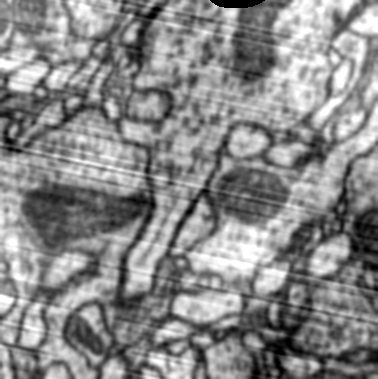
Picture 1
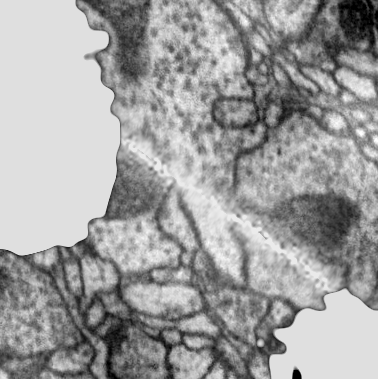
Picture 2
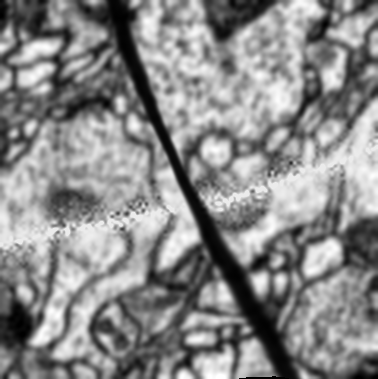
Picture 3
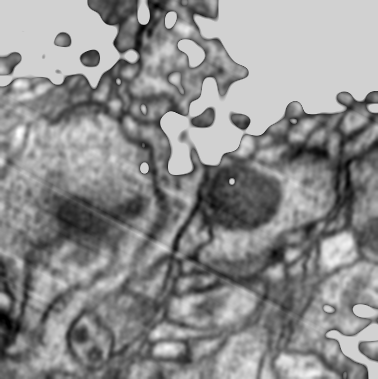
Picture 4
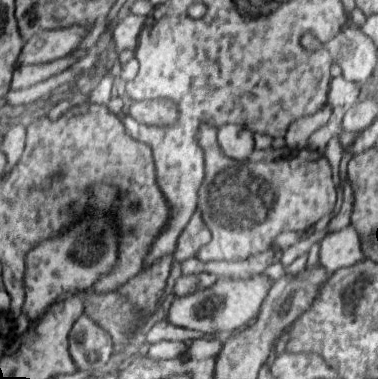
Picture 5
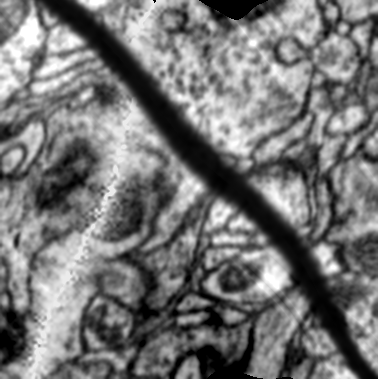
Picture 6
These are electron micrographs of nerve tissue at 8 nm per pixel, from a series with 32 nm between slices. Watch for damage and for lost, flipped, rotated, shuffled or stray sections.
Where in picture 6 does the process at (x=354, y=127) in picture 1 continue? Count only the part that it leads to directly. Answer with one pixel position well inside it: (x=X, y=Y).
(x=354, y=116)

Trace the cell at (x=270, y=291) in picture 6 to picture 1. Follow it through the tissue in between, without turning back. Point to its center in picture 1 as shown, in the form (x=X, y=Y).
(x=197, y=308)

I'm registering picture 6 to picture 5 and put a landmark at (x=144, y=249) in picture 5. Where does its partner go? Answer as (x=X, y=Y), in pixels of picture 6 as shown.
(x=175, y=217)

